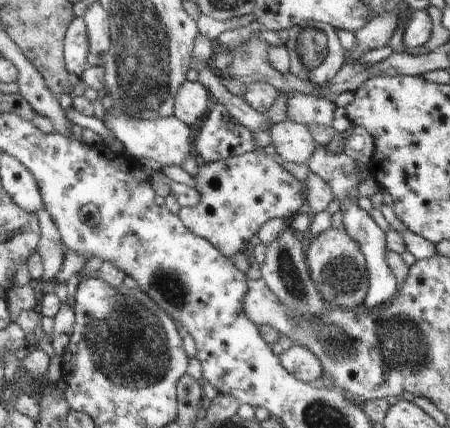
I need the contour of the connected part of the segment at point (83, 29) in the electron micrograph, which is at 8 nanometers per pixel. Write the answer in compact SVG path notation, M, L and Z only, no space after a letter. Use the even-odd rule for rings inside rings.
M75 17L66 30L63 43L63 58L65 59L66 69L80 78L84 70L88 67L88 54L87 27L82 17Z

